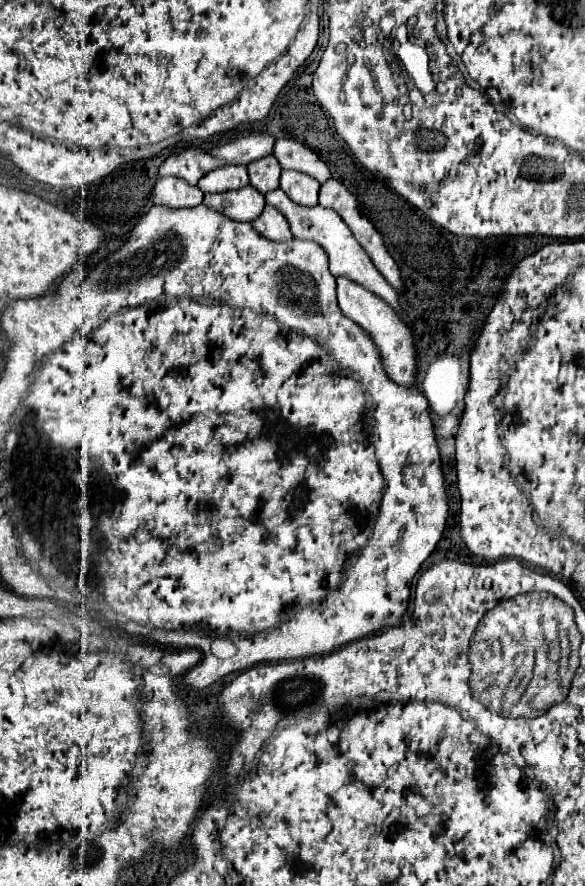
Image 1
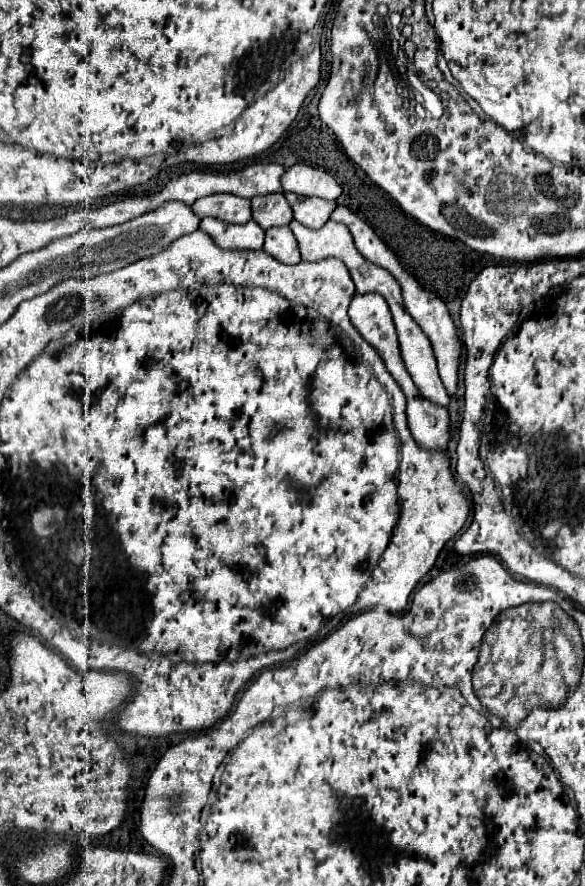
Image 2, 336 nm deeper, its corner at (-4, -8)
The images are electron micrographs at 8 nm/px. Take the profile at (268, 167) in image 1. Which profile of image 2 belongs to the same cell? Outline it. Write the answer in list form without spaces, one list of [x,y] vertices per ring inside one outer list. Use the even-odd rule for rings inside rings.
[[[266,194],[252,198],[252,218],[264,228],[286,226],[292,220],[292,208],[284,194]]]

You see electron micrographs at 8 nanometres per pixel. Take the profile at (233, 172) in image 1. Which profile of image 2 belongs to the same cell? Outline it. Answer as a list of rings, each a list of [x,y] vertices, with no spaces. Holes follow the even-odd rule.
[[[210,194],[192,204],[192,210],[200,216],[214,216],[232,224],[244,224],[252,218],[248,198],[236,198],[232,194]]]

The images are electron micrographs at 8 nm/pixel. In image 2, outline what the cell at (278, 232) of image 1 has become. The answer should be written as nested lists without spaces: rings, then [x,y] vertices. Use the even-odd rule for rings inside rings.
[[[288,226],[268,228],[264,250],[284,264],[298,264],[302,260],[298,252],[298,242]]]

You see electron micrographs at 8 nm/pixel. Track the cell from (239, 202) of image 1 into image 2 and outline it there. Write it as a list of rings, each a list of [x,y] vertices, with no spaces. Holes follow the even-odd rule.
[[[202,218],[200,230],[208,232],[214,242],[220,242],[222,248],[230,250],[256,250],[264,244],[264,228],[250,220],[240,226],[232,226],[228,222],[220,222],[218,218]]]

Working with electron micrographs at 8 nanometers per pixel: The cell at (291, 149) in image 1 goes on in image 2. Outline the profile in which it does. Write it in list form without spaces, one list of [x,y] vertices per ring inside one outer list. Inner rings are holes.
[[[308,164],[290,166],[282,178],[282,190],[302,196],[320,196],[326,200],[336,200],[342,194],[342,188],[330,174]]]

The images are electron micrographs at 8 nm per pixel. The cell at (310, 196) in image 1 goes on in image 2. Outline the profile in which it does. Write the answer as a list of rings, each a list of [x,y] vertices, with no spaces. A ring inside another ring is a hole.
[[[286,192],[284,196],[294,210],[294,218],[306,228],[322,228],[336,208],[336,202],[328,202],[316,196],[300,196],[292,192]]]

